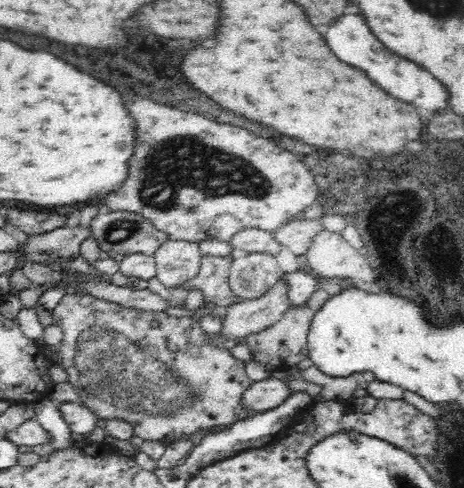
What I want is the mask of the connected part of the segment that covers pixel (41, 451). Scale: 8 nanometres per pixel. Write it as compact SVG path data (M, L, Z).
M44 397L40 401L33 403L33 411L34 418L39 424L51 432L53 441L47 440L30 448L43 457L58 448L73 445L74 437L71 436L70 426L64 420L60 403L57 403L52 398Z

